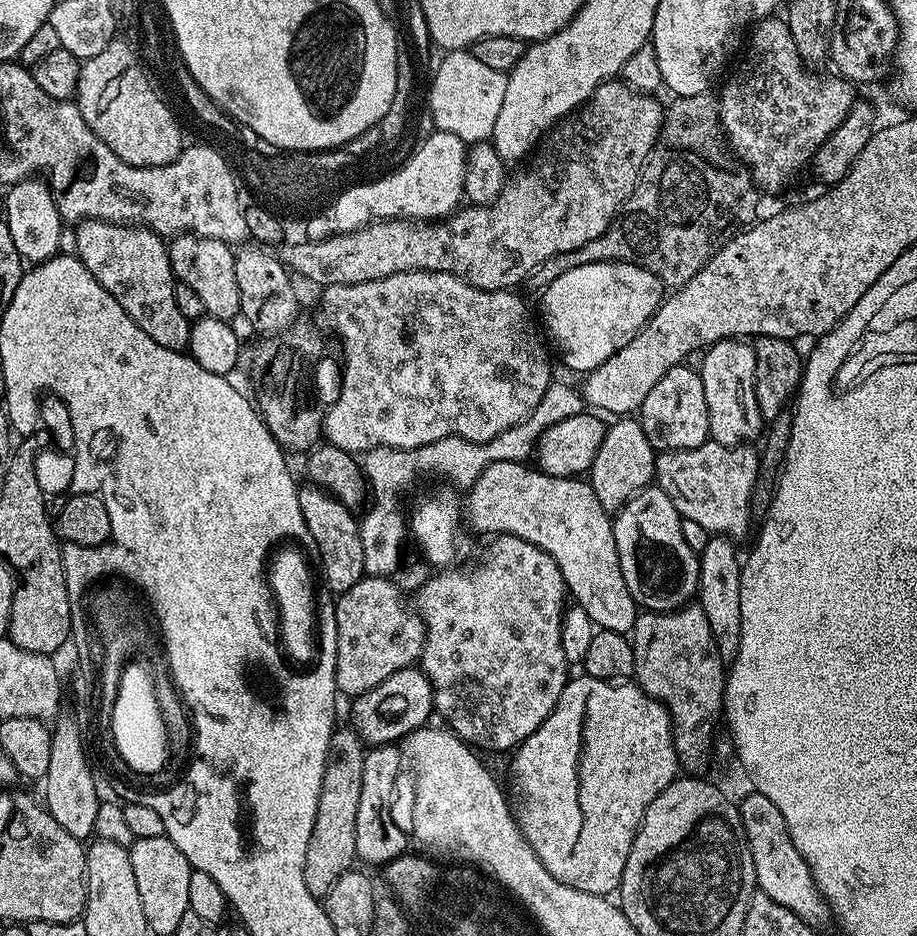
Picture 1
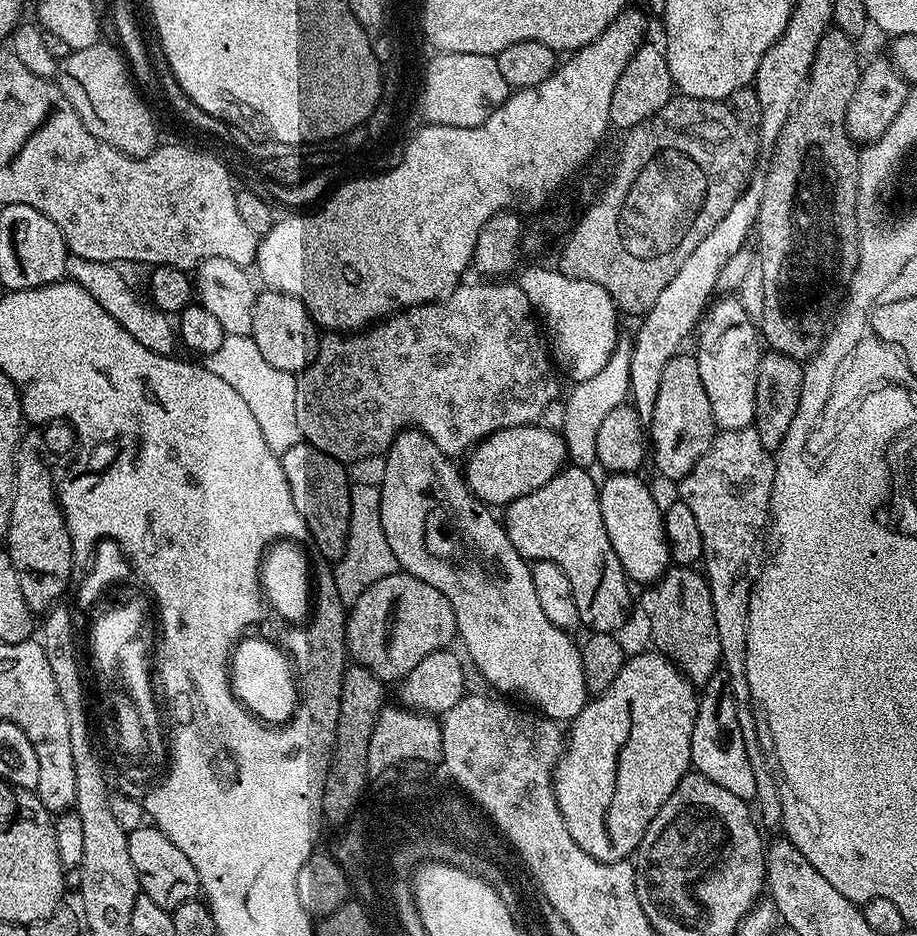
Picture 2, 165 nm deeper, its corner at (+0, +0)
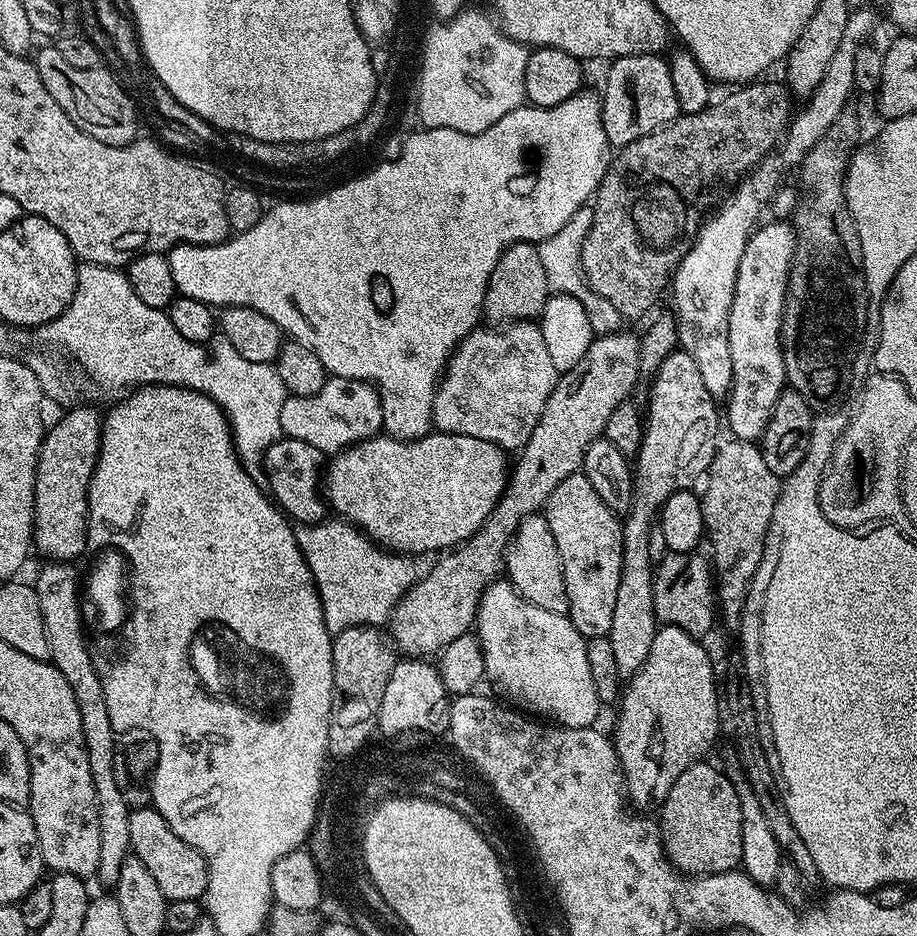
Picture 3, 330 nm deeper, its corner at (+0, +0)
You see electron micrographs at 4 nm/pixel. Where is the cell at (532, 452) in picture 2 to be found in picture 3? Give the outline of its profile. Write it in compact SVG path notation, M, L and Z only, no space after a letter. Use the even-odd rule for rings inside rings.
M433 430L417 440L398 440L377 434L371 440L352 444L327 461L322 491L326 504L337 517L355 524L382 548L401 554L455 549L479 530L504 493L510 475L505 449L482 438Z

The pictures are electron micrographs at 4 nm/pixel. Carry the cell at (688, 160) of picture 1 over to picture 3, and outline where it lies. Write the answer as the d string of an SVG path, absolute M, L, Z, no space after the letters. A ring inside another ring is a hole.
M760 78L755 82L749 82L743 86L737 87L729 94L725 100L709 103L708 107L695 112L693 116L685 116L683 114L671 120L669 124L664 124L658 130L654 130L650 134L646 134L642 138L638 138L638 142L630 142L625 148L619 149L615 153L614 159L608 165L608 172L602 178L600 187L597 188L594 197L594 203L590 208L592 225L586 234L586 242L582 242L582 270L584 271L584 280L598 294L602 294L602 298L606 298L606 302L614 305L614 310L618 310L618 314L625 321L636 320L639 316L644 316L656 303L660 300L660 295L665 295L666 289L669 287L672 279L672 273L676 267L682 262L682 258L692 246L692 241L696 238L696 233L700 230L700 225L705 219L704 204L708 204L712 200L712 187L716 184L716 179L721 176L724 180L735 181L737 178L743 177L752 171L765 156L769 155L777 147L778 141L785 135L786 129L794 115L793 97L790 95L787 87L783 83L775 84L769 78Z

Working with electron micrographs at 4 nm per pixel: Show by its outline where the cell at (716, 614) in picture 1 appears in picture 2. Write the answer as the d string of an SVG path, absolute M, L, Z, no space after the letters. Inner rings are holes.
M723 674L711 676L702 688L702 702L696 706L694 734L690 734L692 768L701 772L710 782L718 782L730 794L749 802L756 800L754 766L746 758L746 741L742 739L742 726L738 726L738 706L728 690L728 678Z

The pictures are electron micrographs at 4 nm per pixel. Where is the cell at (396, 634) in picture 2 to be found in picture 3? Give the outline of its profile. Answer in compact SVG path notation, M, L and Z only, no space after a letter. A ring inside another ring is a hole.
M627 330L612 332L608 336L596 336L592 345L582 354L578 363L563 373L557 379L550 398L546 398L546 406L542 406L542 418L538 418L538 426L534 426L534 434L519 449L520 456L510 468L510 475L507 484L504 485L504 493L500 501L490 510L490 514L482 522L482 526L470 539L464 541L455 550L449 551L441 564L436 564L428 573L423 573L422 578L417 579L412 589L406 592L396 604L390 617L390 640L393 645L405 657L428 658L433 654L444 651L454 638L466 634L476 623L476 611L480 605L480 595L486 590L486 586L501 575L506 564L506 553L516 532L528 516L537 515L547 505L550 494L566 482L575 472L581 471L584 467L586 450L595 440L601 439L604 434L604 427L610 418L610 414L619 404L629 399L636 388L636 379L641 379L640 370L640 342L641 337Z

